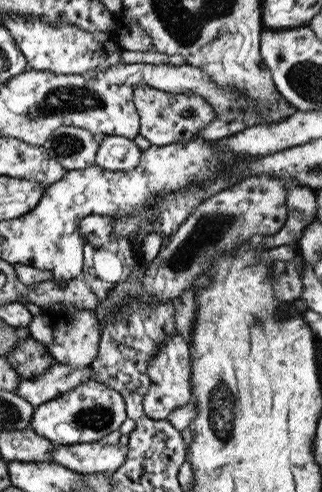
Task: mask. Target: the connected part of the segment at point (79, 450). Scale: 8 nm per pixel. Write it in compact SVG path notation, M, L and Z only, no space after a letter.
M76 443L75 445L57 445L51 456L53 462L77 473L90 474L119 470L125 463L129 448L118 443Z

